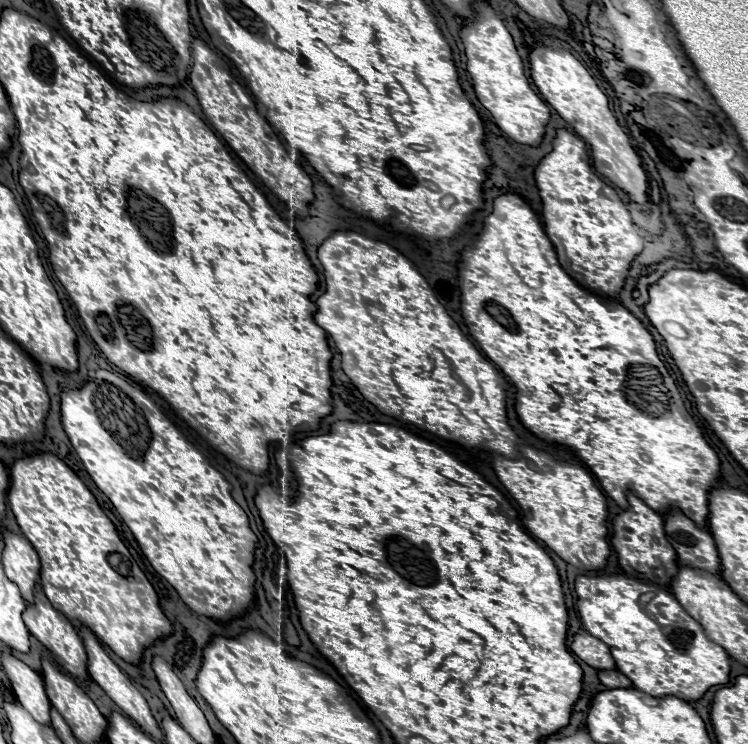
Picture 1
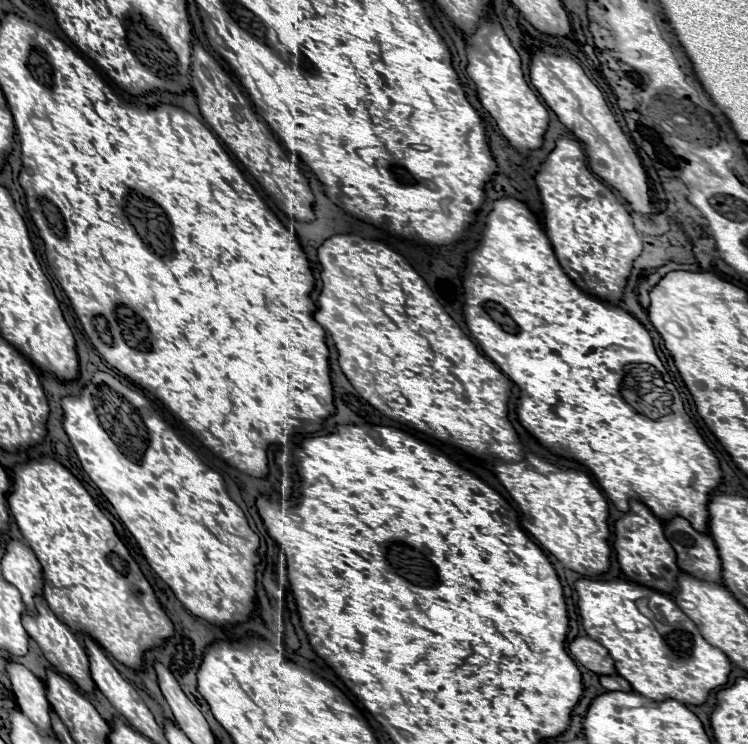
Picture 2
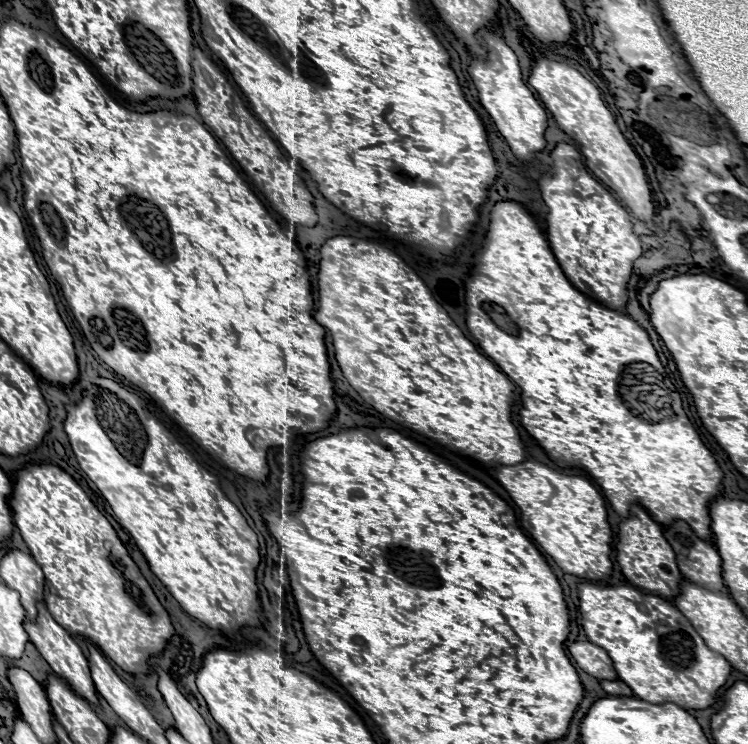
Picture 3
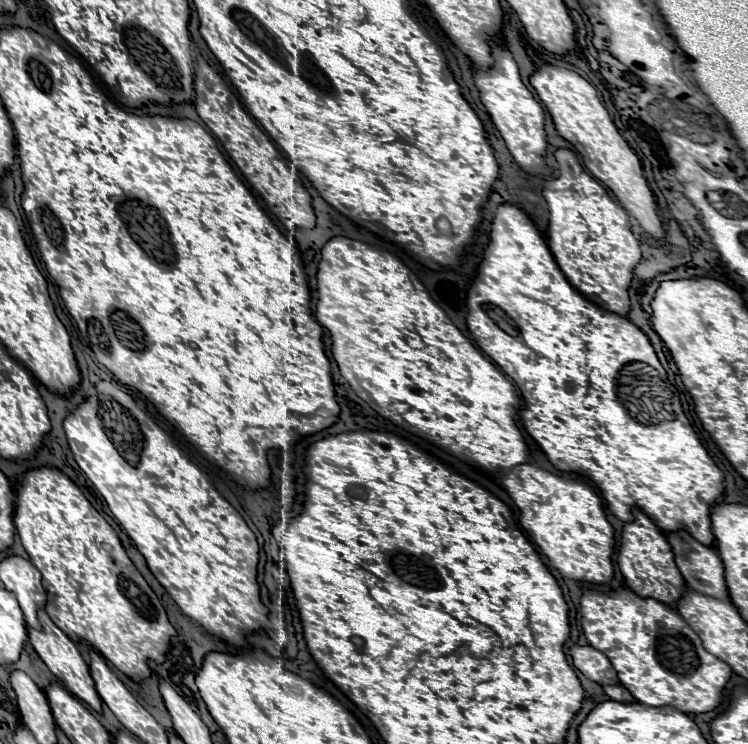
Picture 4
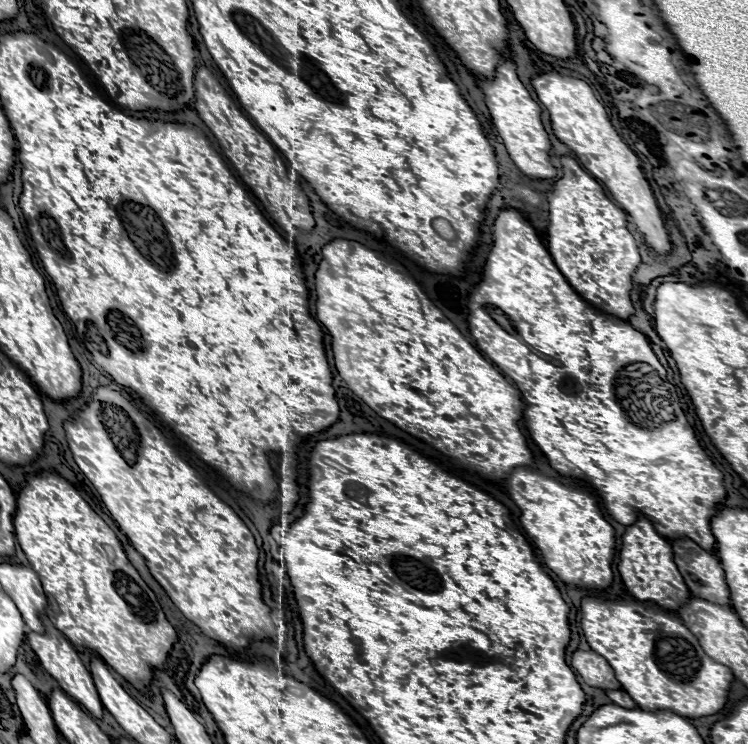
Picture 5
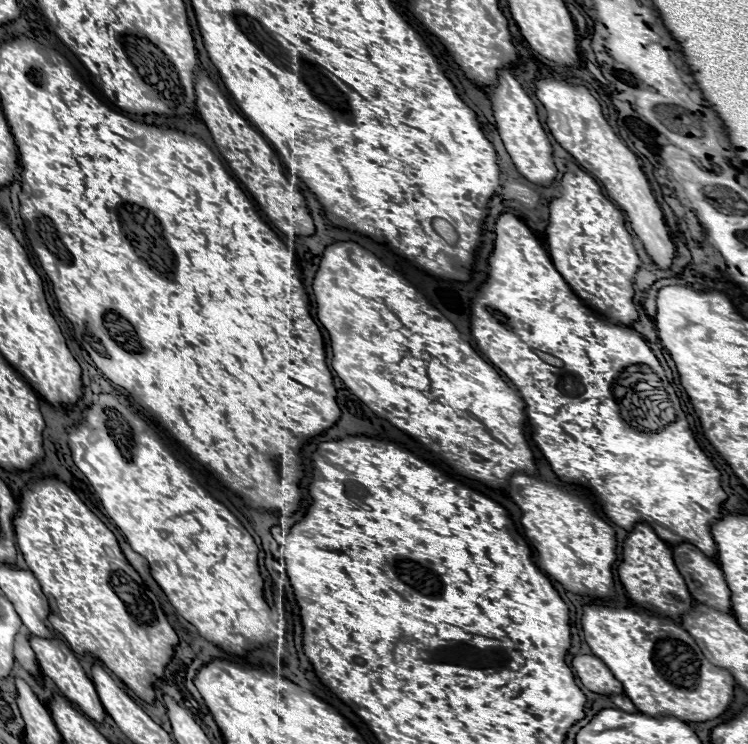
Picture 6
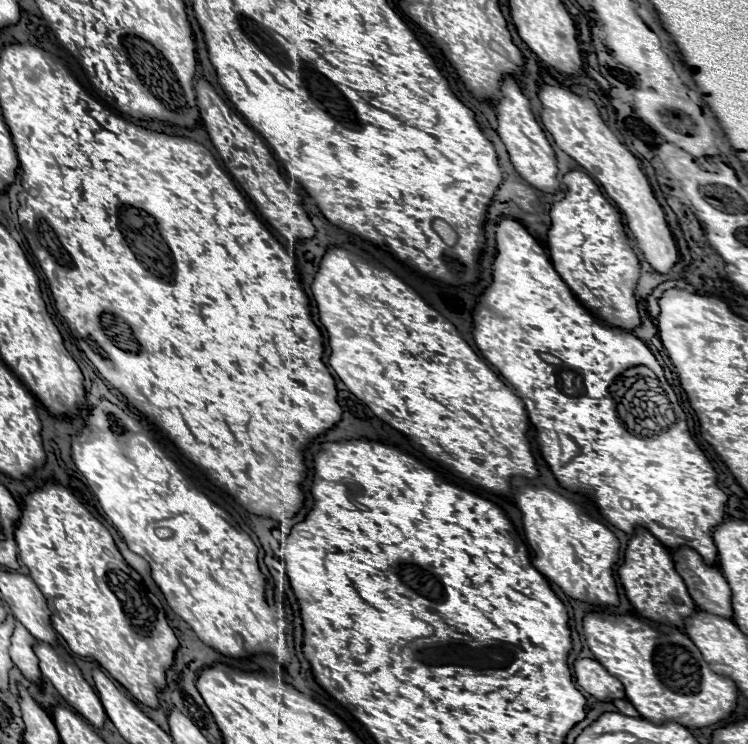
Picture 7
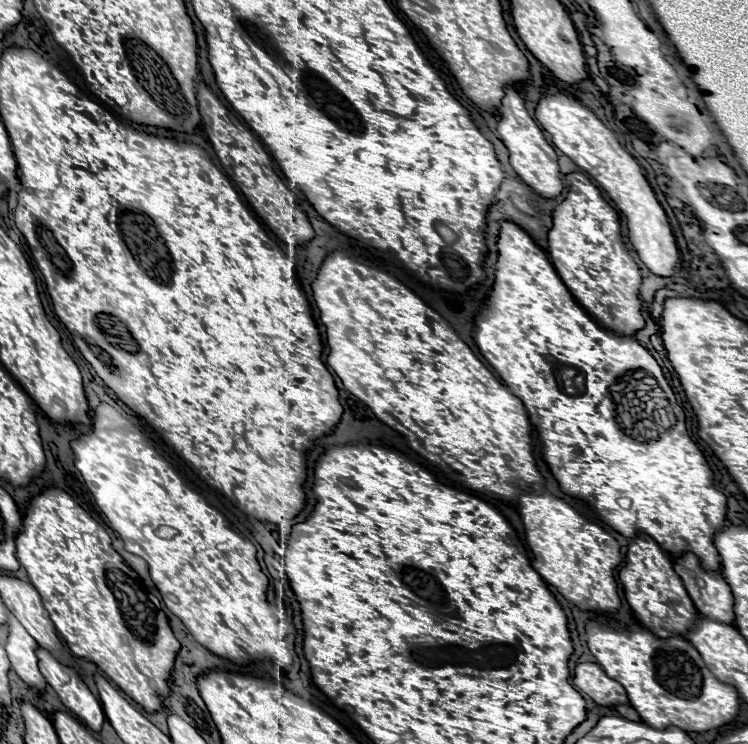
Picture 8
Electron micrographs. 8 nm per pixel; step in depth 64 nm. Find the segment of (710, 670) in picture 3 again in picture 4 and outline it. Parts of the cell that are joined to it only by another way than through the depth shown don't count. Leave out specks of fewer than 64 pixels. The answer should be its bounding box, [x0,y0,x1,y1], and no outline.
[580,590,732,714]

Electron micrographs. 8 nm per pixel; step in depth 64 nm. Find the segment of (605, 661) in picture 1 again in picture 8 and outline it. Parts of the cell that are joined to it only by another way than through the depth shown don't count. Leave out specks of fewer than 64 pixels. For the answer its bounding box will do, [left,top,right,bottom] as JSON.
[574,664,628,706]

